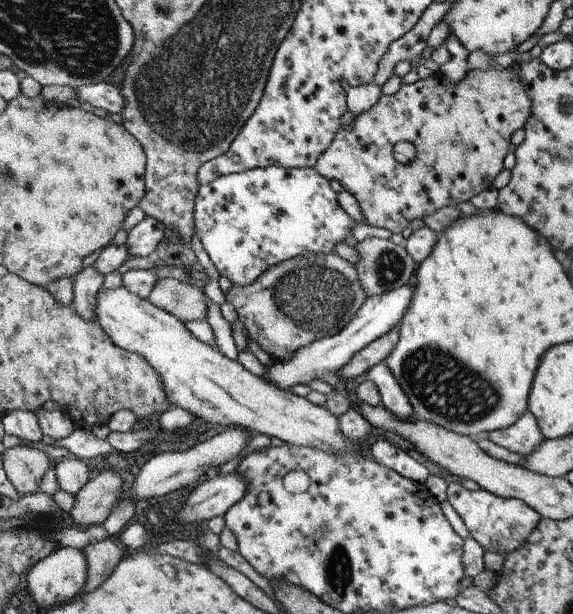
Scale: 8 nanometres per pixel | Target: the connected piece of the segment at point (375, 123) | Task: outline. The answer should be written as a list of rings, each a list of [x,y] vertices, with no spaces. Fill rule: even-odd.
[[[507,68],[504,70],[476,70],[471,69],[465,74],[465,78],[461,82],[451,82],[442,73],[436,73],[434,76],[429,76],[425,79],[419,79],[415,84],[402,84],[397,94],[393,96],[382,95],[375,106],[371,106],[367,112],[361,112],[352,121],[351,130],[339,130],[338,137],[334,139],[334,143],[330,146],[325,153],[319,156],[317,164],[314,168],[324,178],[333,178],[341,186],[347,190],[358,202],[361,208],[361,216],[363,216],[363,223],[369,224],[373,227],[385,228],[395,234],[401,234],[405,228],[413,223],[413,220],[421,220],[435,214],[437,210],[445,207],[455,207],[456,205],[467,202],[473,196],[483,192],[487,188],[491,188],[493,181],[504,170],[504,158],[509,153],[509,146],[511,146],[511,136],[520,129],[525,127],[527,120],[531,116],[531,98],[527,94],[527,86],[522,74],[519,74],[515,68]],[[397,142],[411,142],[417,150],[417,158],[413,158],[407,164],[399,164],[393,160],[393,146]]]

